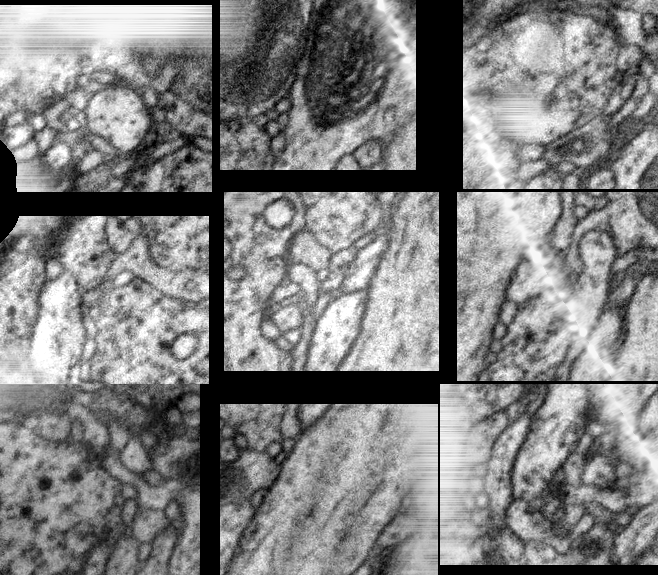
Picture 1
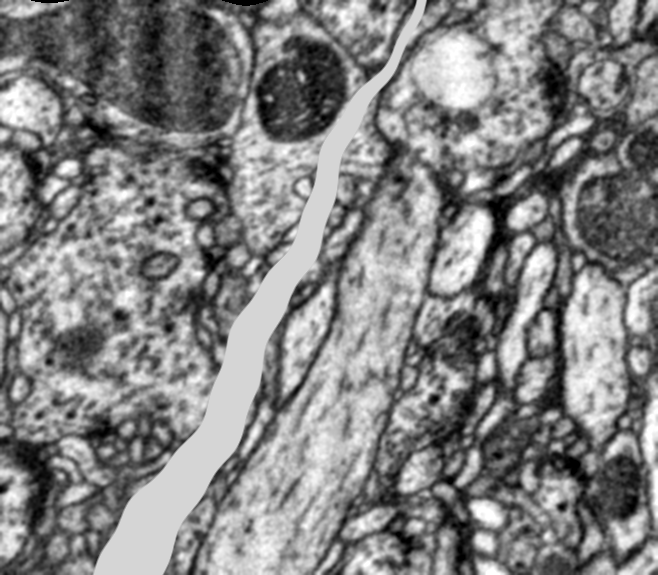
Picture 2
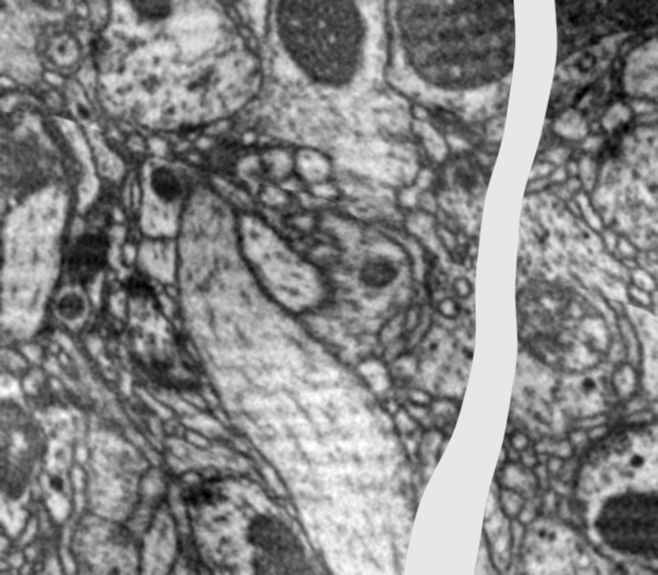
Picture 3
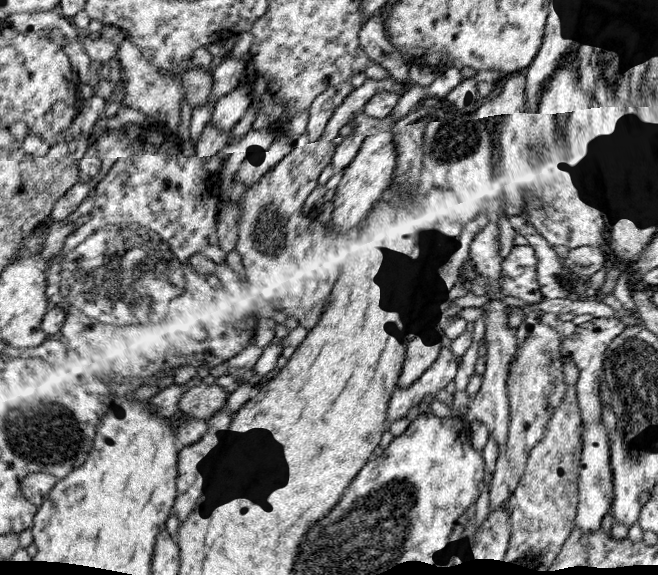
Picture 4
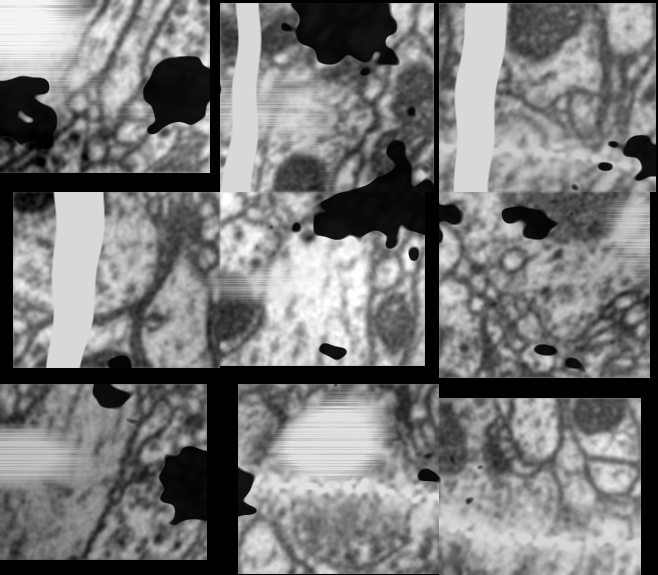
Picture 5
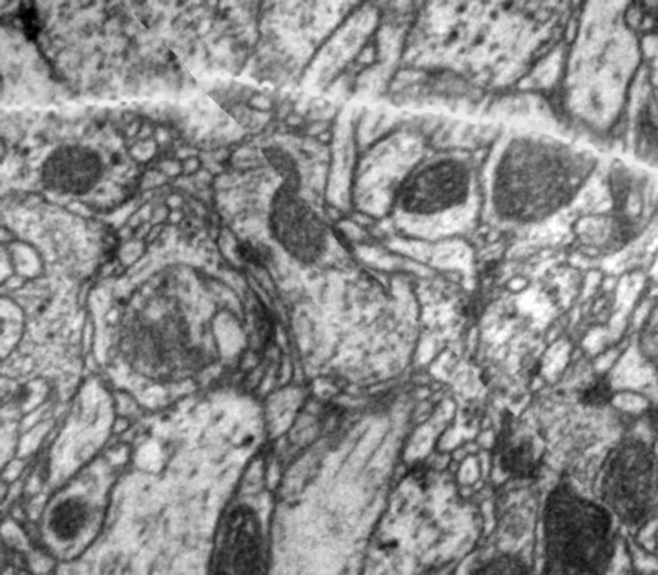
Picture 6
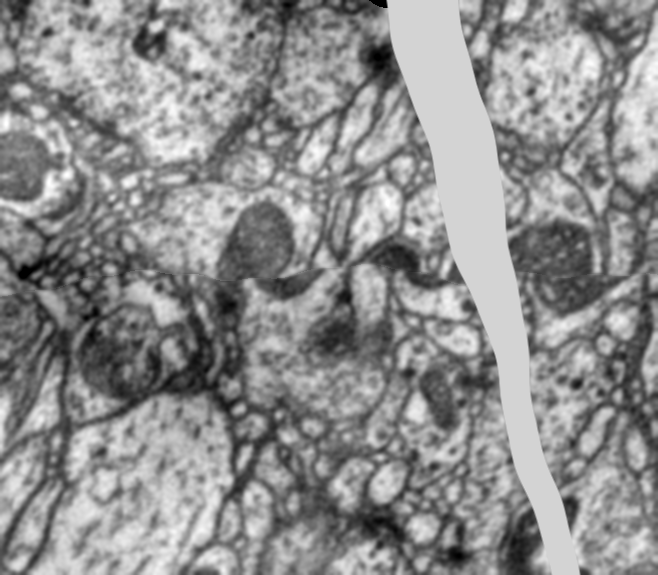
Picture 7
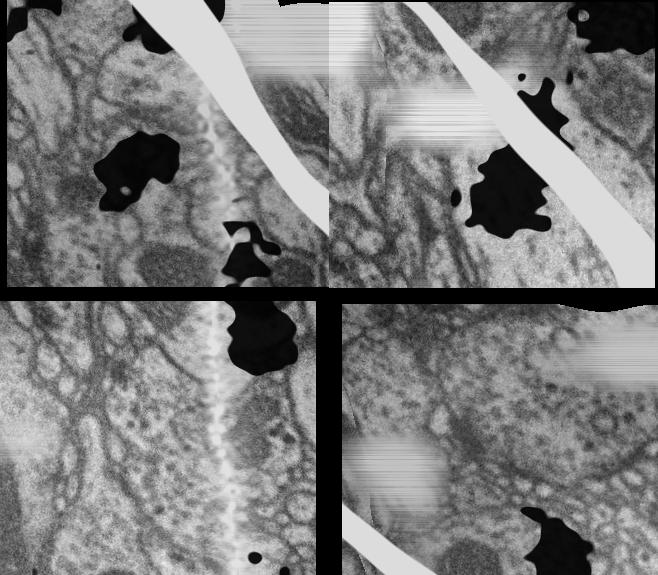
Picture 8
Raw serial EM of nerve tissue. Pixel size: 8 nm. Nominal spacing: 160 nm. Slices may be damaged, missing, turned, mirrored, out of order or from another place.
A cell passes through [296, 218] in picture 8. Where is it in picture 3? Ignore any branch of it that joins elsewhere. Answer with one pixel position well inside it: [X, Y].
[287, 279]

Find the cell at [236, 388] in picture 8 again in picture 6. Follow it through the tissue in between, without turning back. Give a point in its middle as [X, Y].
[452, 255]

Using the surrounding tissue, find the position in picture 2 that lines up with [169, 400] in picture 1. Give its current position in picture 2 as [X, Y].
[107, 399]

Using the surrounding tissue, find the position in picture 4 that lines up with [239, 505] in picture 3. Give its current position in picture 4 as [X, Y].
[430, 452]

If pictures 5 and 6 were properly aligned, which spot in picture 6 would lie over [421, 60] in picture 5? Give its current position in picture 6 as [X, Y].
[626, 375]

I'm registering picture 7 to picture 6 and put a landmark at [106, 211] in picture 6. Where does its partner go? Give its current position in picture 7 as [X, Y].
[48, 217]

